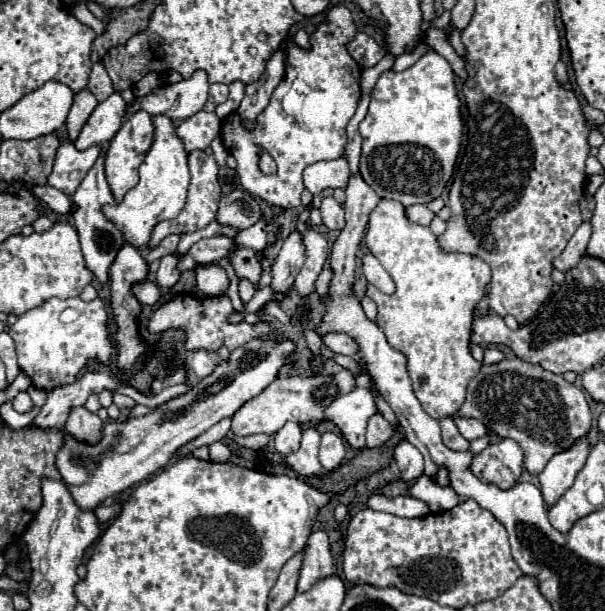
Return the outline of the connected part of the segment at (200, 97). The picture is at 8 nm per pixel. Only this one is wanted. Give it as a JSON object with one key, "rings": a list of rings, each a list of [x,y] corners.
{"rings":[[[199,70],[189,80],[161,86],[151,96],[145,96],[143,100],[137,98],[135,104],[127,108],[127,114],[133,114],[135,110],[145,110],[151,116],[165,114],[173,120],[185,120],[197,114],[199,110],[203,110],[207,102],[207,94],[209,94],[207,74]]]}

